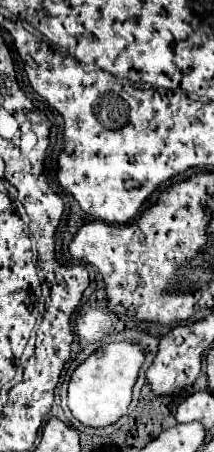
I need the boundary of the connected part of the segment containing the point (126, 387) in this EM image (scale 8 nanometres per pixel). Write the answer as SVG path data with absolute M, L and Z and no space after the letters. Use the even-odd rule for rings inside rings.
M132 341L106 343L98 347L88 359L84 359L70 375L68 383L68 407L72 415L92 427L106 427L126 415L132 401L132 387L138 371L144 363L144 349Z

